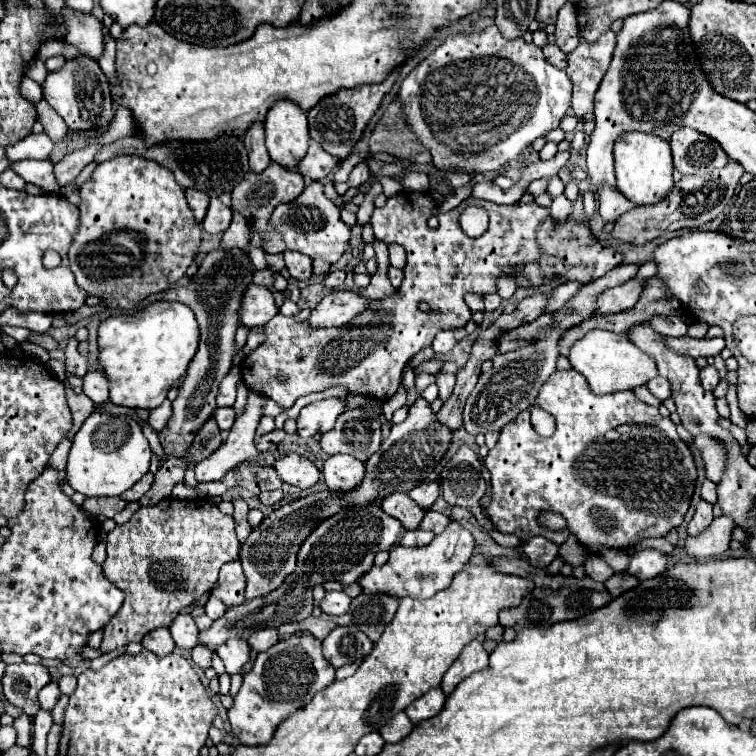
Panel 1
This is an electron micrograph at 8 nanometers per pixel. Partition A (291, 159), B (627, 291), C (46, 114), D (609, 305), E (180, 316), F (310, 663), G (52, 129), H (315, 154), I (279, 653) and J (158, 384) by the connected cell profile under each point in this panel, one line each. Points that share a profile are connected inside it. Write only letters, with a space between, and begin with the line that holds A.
A
B D
C G
E J
F I
H

